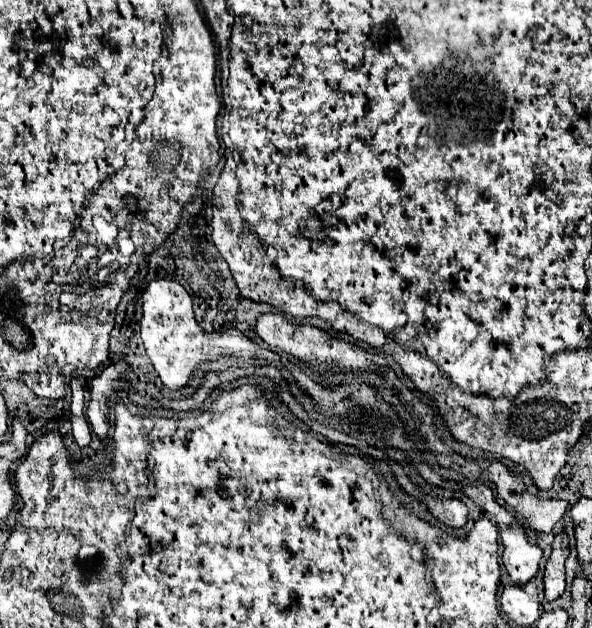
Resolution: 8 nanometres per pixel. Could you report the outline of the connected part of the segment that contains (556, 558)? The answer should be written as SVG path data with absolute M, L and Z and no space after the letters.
M561 532L559 536L555 536L553 552L545 566L543 584L545 584L547 602L553 602L555 598L559 598L565 592L565 560L567 560L567 556L569 556L569 536L565 532Z

